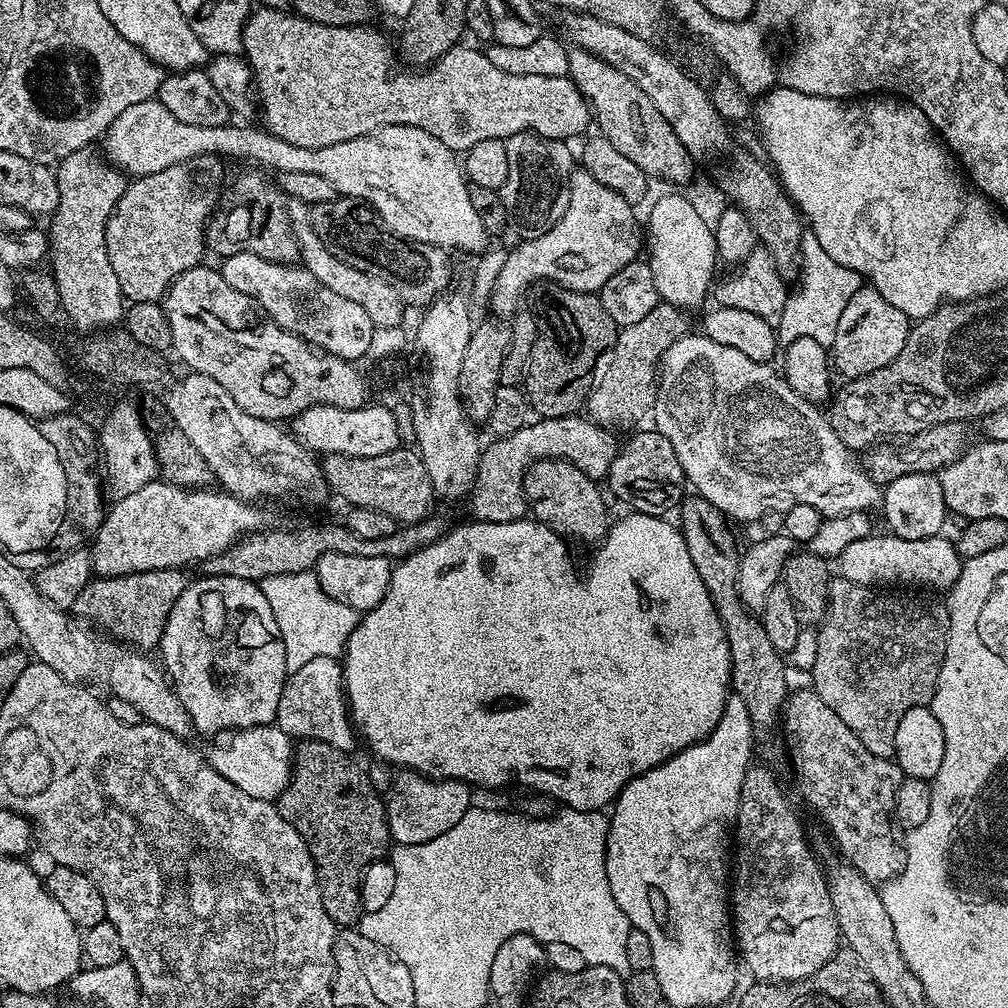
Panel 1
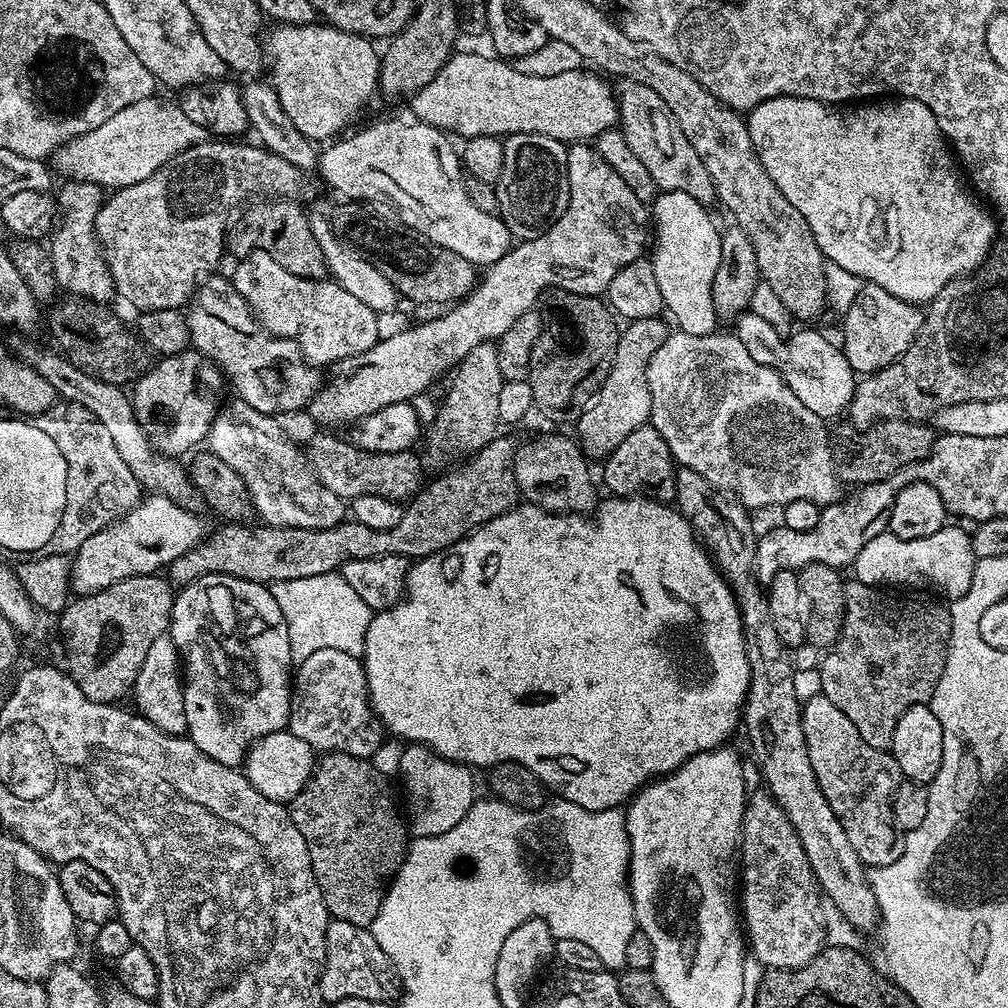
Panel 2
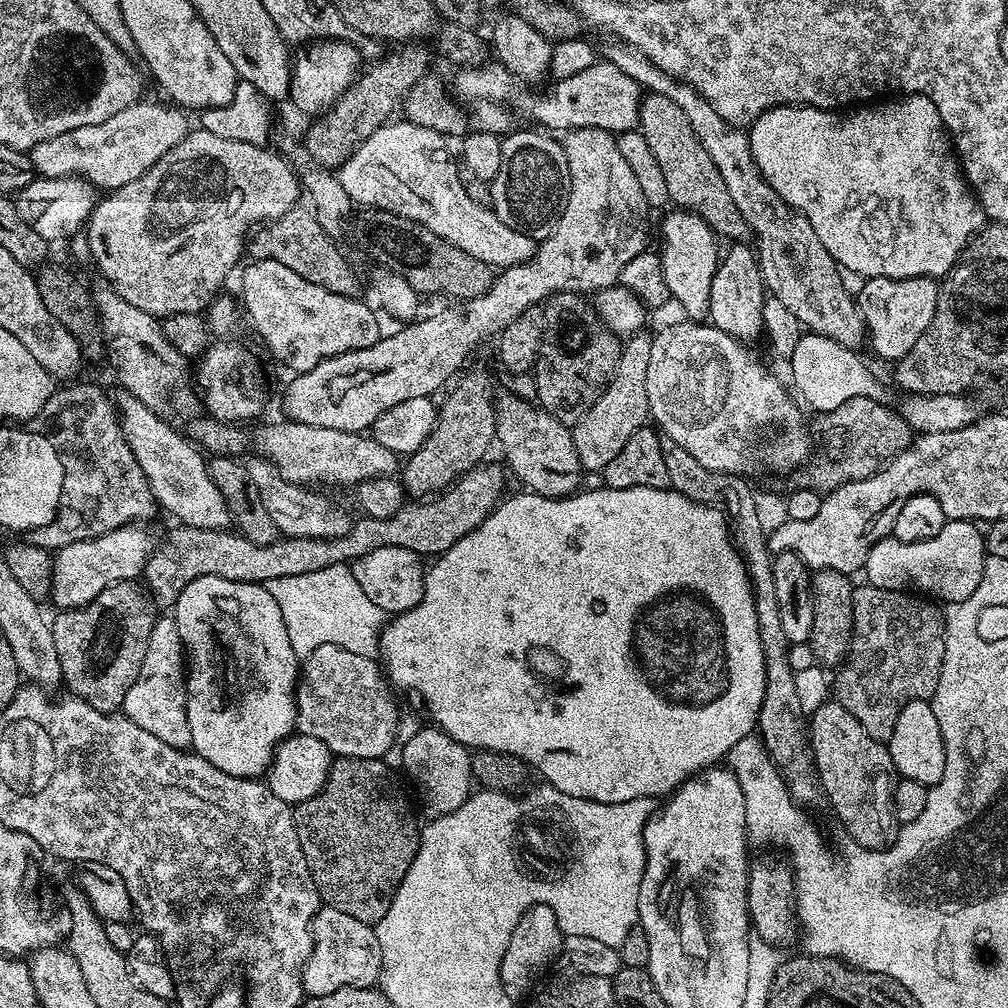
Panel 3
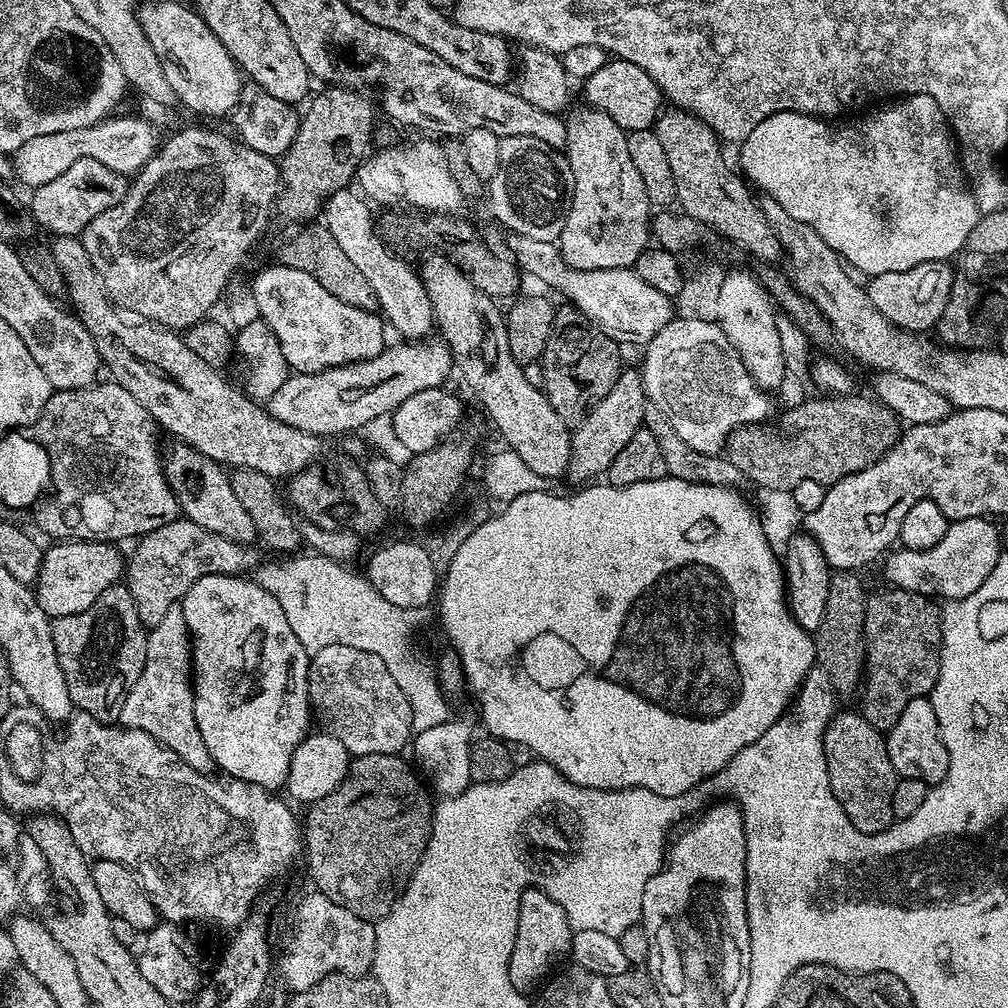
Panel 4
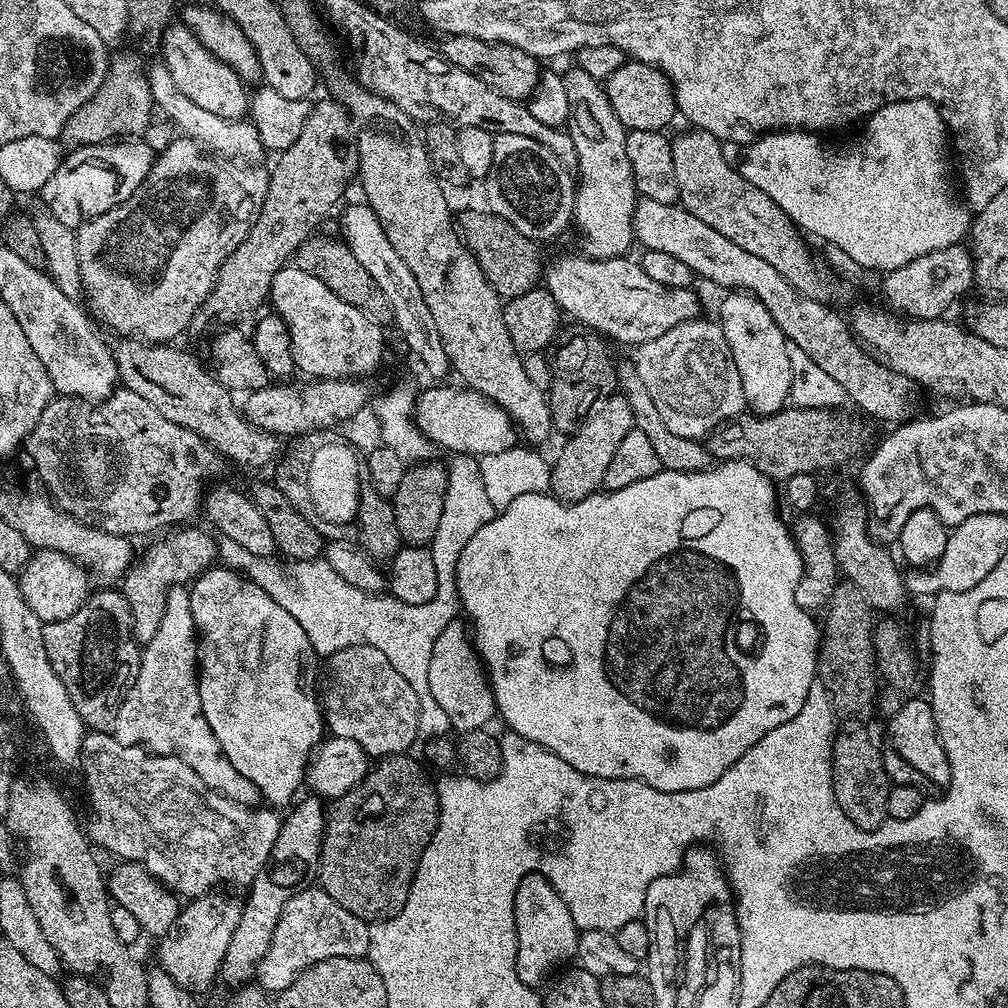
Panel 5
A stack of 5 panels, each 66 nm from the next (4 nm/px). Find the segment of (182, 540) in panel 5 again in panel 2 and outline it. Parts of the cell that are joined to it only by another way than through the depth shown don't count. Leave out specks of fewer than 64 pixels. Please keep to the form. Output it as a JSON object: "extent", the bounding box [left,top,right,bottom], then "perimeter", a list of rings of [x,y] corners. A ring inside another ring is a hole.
{"extent":[167,434,520,586],"perimeter":[[[503,434],[497,435],[494,440],[490,441],[488,445],[471,457],[473,460],[470,461],[461,472],[452,472],[449,476],[440,476],[429,486],[429,488],[428,485],[421,487],[420,491],[417,492],[411,500],[407,501],[404,513],[402,514],[402,522],[398,522],[398,526],[392,527],[391,530],[370,530],[370,526],[362,526],[359,522],[351,518],[345,519],[343,523],[334,526],[332,529],[290,529],[271,528],[267,526],[248,528],[252,526],[249,526],[244,522],[228,522],[223,525],[225,528],[218,529],[213,536],[211,533],[203,544],[194,546],[186,554],[182,554],[182,558],[174,558],[174,562],[167,565],[167,579],[171,581],[173,585],[183,586],[190,583],[192,580],[197,580],[198,578],[208,576],[209,574],[226,574],[227,576],[233,576],[234,578],[242,578],[246,582],[258,582],[259,584],[267,584],[269,586],[283,586],[286,582],[290,582],[294,578],[314,578],[314,574],[326,574],[327,572],[343,569],[346,562],[354,562],[355,560],[361,560],[362,558],[378,558],[379,556],[407,556],[409,558],[419,558],[444,552],[450,546],[454,546],[462,538],[469,536],[475,528],[481,528],[486,522],[490,522],[494,518],[506,514],[511,508],[517,507],[518,497],[520,496],[520,487],[518,486],[516,475],[514,474],[517,447],[517,441],[514,442],[510,437],[503,436]]]}

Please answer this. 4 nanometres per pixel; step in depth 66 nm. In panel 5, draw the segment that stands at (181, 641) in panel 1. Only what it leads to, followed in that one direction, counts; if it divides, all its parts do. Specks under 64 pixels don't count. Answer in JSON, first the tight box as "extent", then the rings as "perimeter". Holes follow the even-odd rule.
{"extent":[188,566,326,809],"perimeter":[[[213,566],[200,573],[191,581],[188,597],[198,637],[196,663],[202,715],[210,730],[214,730],[222,754],[230,758],[230,766],[234,766],[242,778],[250,778],[273,809],[287,809],[300,784],[302,788],[305,783],[306,769],[326,736],[314,646],[310,646],[310,638],[306,638],[306,630],[302,630],[262,586],[230,568]]]}

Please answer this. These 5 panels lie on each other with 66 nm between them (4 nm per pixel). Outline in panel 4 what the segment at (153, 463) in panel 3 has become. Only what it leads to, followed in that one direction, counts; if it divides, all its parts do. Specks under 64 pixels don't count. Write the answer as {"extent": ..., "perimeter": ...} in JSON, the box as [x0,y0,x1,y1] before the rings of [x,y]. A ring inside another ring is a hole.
{"extent":[162,442,257,546],"perimeter":[[[183,442],[173,445],[168,457],[163,457],[162,463],[168,485],[180,501],[183,519],[198,522],[198,526],[206,526],[206,530],[214,530],[214,534],[222,534],[222,538],[230,538],[245,546],[255,545],[257,538],[254,522],[250,522],[250,514],[246,514],[242,502],[238,502],[238,498],[235,497],[225,465],[206,458],[201,452],[189,448]]]}

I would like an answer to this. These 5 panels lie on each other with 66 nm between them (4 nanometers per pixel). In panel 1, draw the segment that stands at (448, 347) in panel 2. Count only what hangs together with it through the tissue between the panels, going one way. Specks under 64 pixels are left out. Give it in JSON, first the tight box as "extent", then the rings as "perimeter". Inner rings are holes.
{"extent":[491,170,642,318],"perimeter":[[[587,170],[573,171],[570,178],[570,202],[566,206],[566,214],[562,214],[562,218],[558,218],[558,222],[554,222],[554,226],[550,226],[550,230],[533,235],[531,238],[524,238],[524,241],[517,246],[516,249],[509,251],[505,258],[505,265],[502,266],[502,272],[497,278],[496,290],[492,295],[491,311],[497,317],[508,318],[513,315],[521,307],[520,299],[525,299],[526,293],[530,286],[535,286],[541,282],[551,282],[553,284],[561,284],[564,288],[570,290],[578,290],[579,292],[599,293],[602,286],[606,286],[606,282],[610,282],[610,278],[614,278],[614,274],[618,274],[618,270],[622,270],[622,266],[630,266],[630,262],[634,262],[642,252],[642,224],[635,220],[632,205],[626,202],[626,198],[619,196],[614,190],[610,190],[610,186],[602,186],[602,182],[598,182],[598,178],[594,178],[594,174],[590,174]]]}

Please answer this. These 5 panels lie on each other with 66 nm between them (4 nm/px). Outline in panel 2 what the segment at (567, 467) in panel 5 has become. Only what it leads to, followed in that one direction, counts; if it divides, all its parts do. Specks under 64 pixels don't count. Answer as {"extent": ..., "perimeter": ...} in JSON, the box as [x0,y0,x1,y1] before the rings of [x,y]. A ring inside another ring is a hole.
{"extent":[575,318,670,458],"perimeter":[[[638,318],[623,325],[616,353],[608,365],[606,378],[596,391],[592,405],[575,421],[578,443],[589,458],[607,458],[638,426],[649,423],[652,414],[652,399],[648,385],[648,363],[654,358],[654,350],[666,342],[670,327],[664,318]]]}

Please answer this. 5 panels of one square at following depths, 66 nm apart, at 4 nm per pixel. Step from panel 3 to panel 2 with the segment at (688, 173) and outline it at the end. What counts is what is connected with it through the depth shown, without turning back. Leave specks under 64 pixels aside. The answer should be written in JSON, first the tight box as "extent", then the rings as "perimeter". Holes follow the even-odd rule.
{"extent":[618,79,716,205],"perimeter":[[[621,79],[618,84],[618,103],[620,105],[619,123],[626,142],[642,158],[646,170],[650,170],[650,176],[654,178],[657,189],[661,193],[670,191],[682,191],[697,199],[700,204],[711,205],[716,200],[716,187],[706,170],[702,166],[702,158],[694,146],[690,146],[690,138],[682,134],[682,126],[670,114],[666,102],[650,90],[650,86],[642,86],[633,80]]]}

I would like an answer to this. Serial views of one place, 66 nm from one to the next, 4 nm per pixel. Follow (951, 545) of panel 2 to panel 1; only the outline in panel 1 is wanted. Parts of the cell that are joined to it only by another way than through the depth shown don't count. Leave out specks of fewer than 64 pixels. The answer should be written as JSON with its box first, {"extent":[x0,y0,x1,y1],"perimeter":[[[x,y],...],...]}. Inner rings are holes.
{"extent":[838,534,963,592],"perimeter":[[[870,534],[846,546],[838,558],[839,572],[843,579],[875,588],[888,588],[902,584],[918,586],[920,590],[932,588],[946,592],[956,584],[961,574],[963,559],[957,554],[955,543],[946,536],[931,536],[928,539],[902,539],[891,534]]]}

